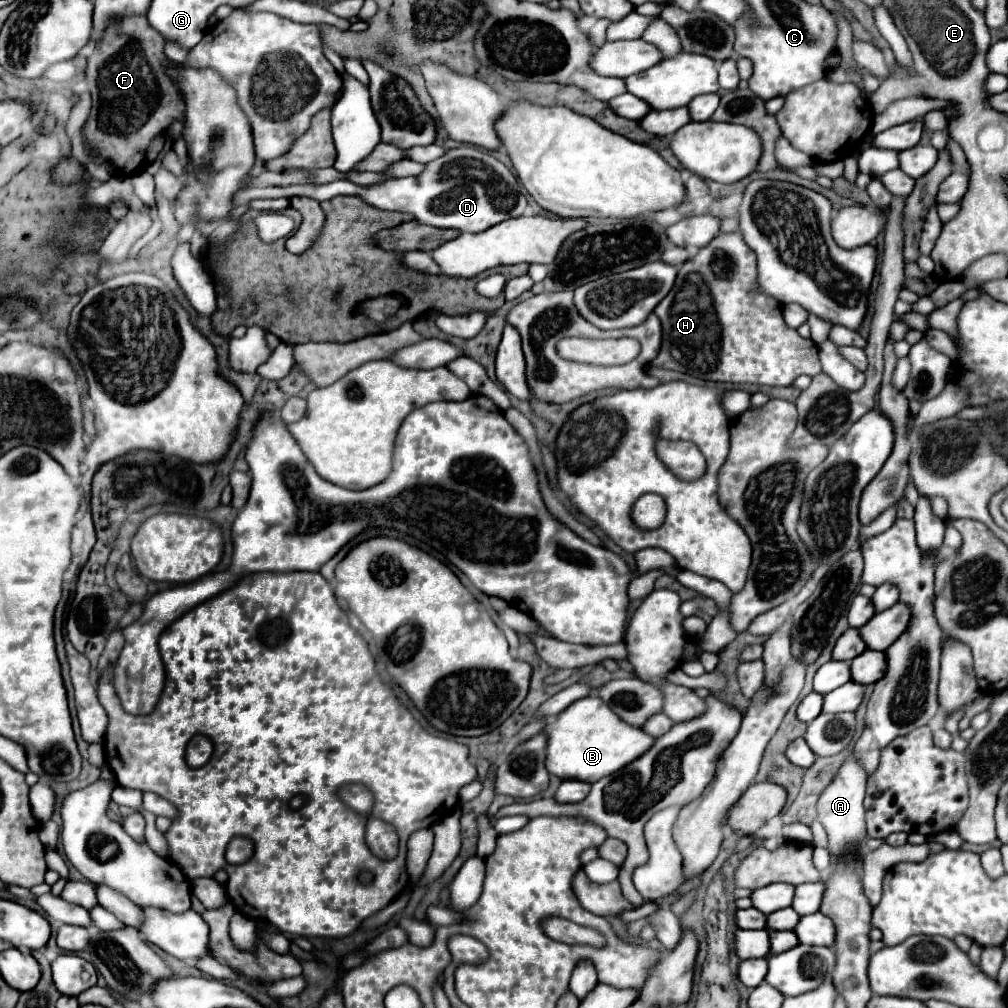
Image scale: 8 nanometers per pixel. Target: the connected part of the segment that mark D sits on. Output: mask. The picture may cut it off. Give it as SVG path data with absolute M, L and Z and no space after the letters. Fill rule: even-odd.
M460 146L446 150L440 158L428 162L424 172L418 176L390 178L370 186L360 186L348 180L336 180L324 186L253 187L238 191L234 195L233 206L238 207L258 198L292 198L296 194L310 196L316 200L330 200L338 194L358 194L364 202L378 210L406 212L412 214L416 222L434 228L452 228L458 232L476 234L508 218L522 216L528 206L518 178L500 160L476 146Z

